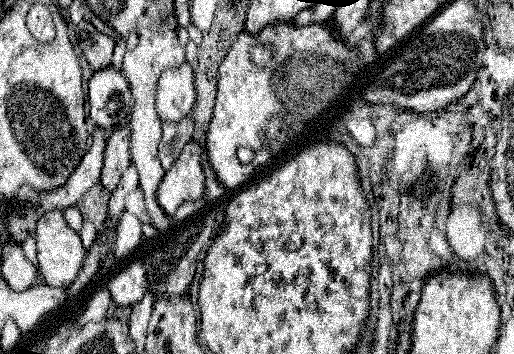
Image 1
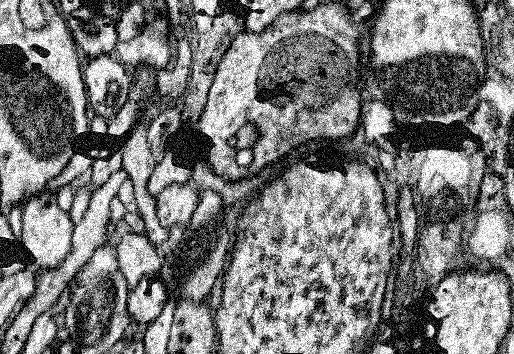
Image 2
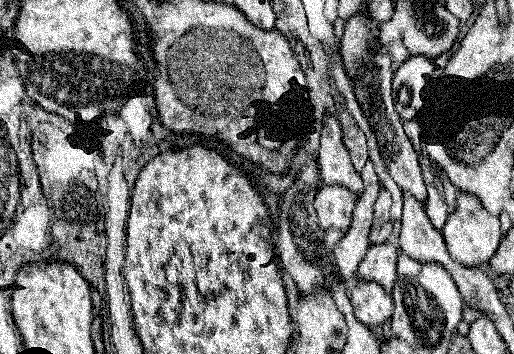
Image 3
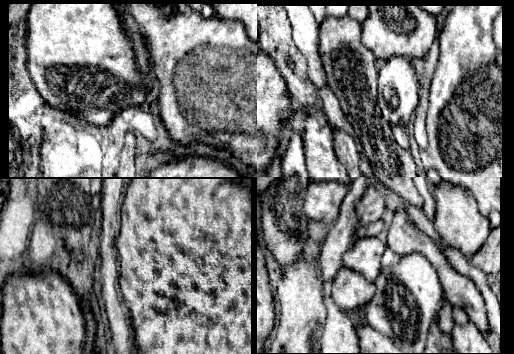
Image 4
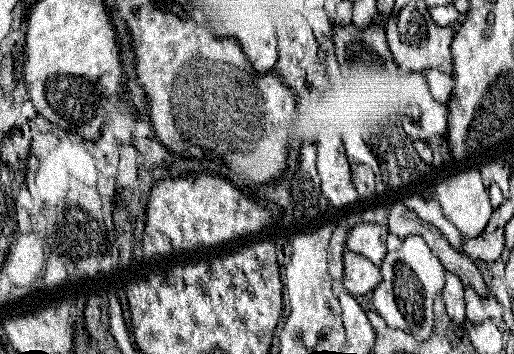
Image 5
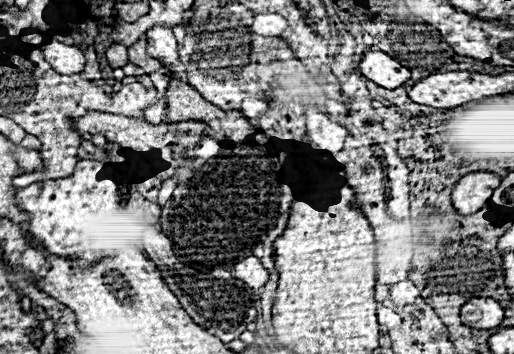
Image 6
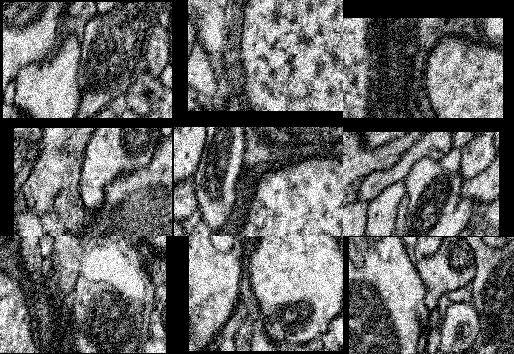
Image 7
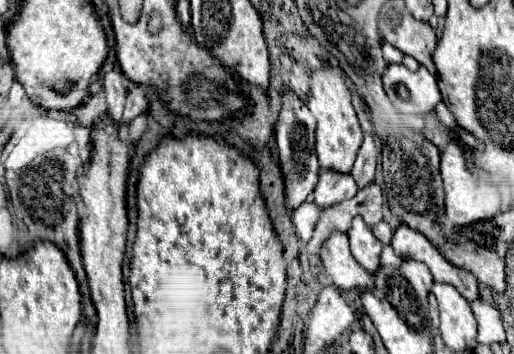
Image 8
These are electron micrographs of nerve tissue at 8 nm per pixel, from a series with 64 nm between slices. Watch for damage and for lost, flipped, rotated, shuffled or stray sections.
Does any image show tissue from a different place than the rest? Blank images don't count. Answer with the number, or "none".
6

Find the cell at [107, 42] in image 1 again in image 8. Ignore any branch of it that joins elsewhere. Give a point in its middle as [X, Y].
[399, 28]

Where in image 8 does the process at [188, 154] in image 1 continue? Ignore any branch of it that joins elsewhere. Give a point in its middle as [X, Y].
[339, 135]

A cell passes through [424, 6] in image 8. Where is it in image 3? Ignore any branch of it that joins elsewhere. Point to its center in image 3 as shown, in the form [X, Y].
[459, 4]

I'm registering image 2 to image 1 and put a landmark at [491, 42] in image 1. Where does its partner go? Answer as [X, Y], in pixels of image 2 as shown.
[491, 62]

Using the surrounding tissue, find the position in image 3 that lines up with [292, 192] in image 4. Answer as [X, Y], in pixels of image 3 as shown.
[305, 192]

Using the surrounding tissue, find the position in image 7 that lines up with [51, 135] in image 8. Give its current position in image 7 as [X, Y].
[103, 259]

